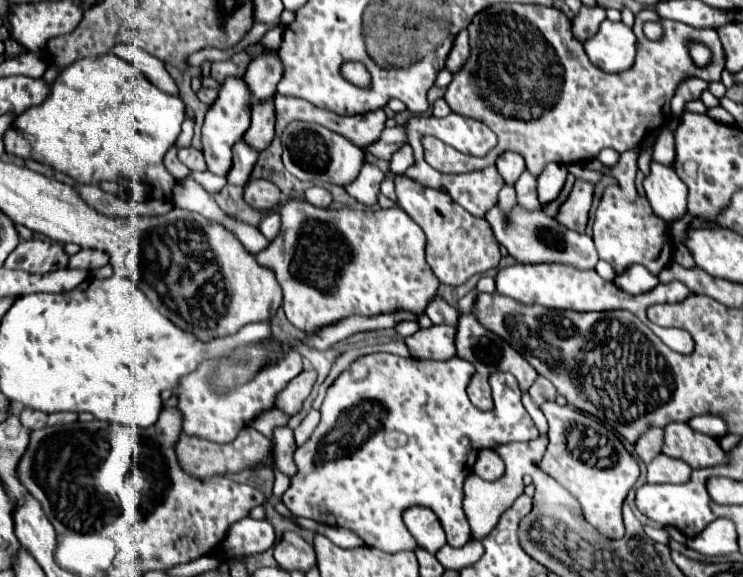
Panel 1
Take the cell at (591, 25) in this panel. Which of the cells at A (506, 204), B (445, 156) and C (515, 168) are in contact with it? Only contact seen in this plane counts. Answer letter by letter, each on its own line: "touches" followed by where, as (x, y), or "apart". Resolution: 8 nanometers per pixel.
A: apart
B: touches (572, 33)
C: apart

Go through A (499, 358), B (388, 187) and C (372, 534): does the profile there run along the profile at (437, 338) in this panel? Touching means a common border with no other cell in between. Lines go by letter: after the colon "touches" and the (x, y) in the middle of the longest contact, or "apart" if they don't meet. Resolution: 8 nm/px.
A: touches (454, 342)
B: apart
C: touches (432, 359)

